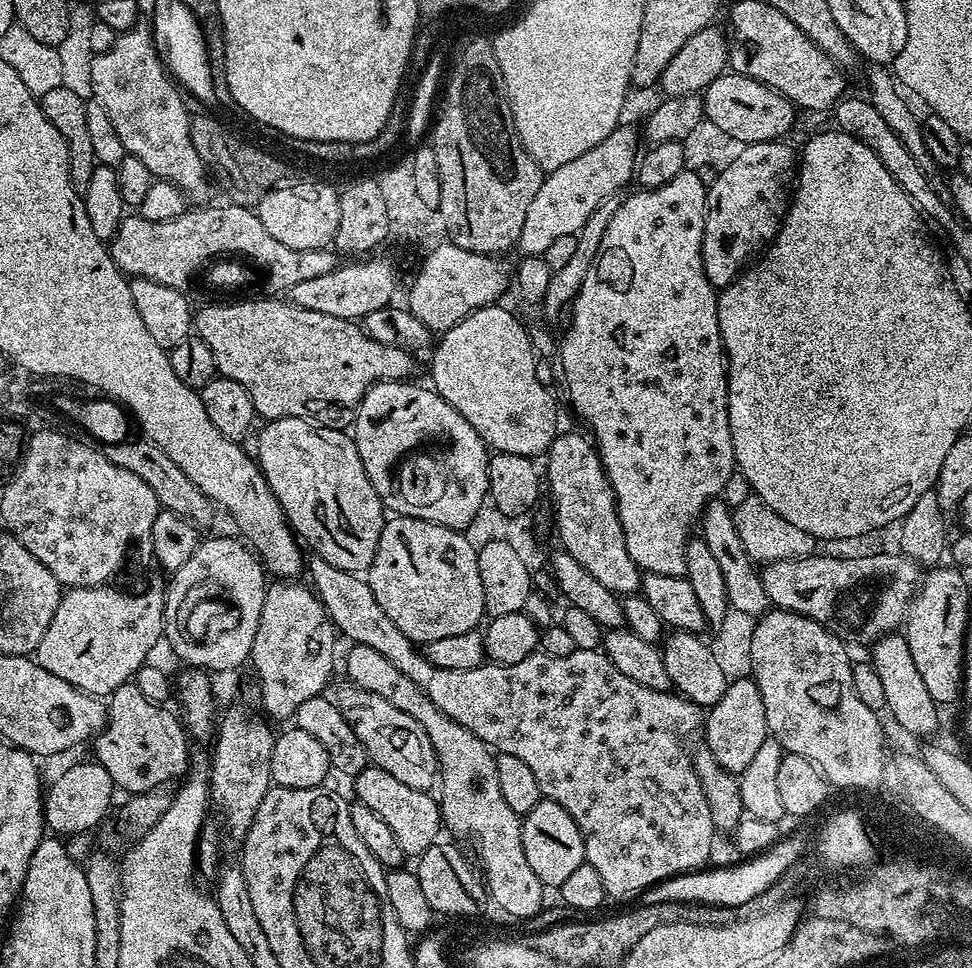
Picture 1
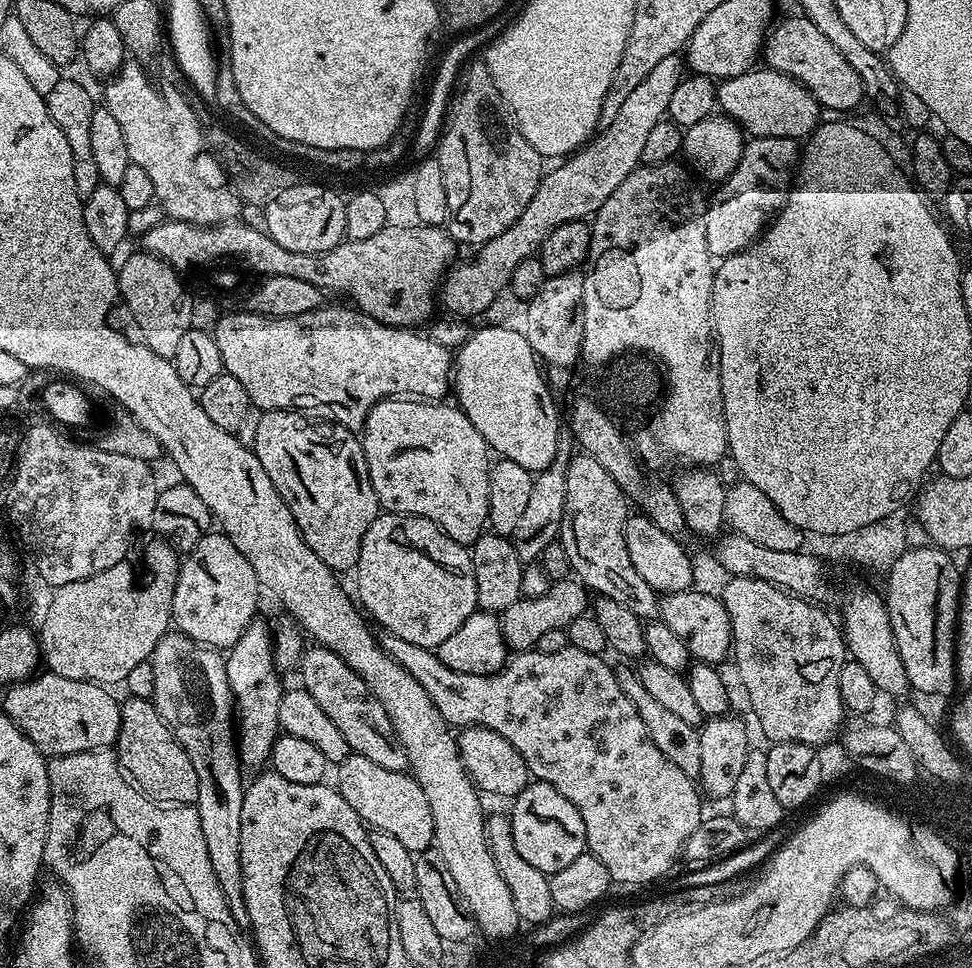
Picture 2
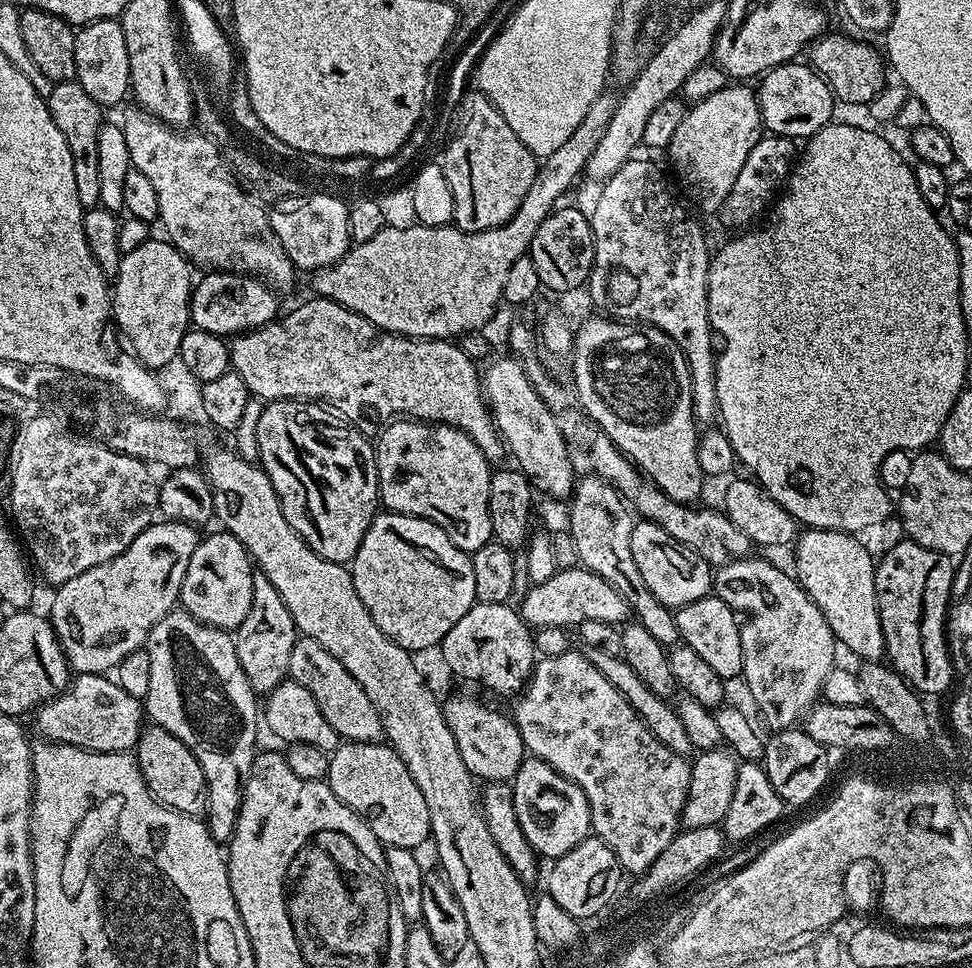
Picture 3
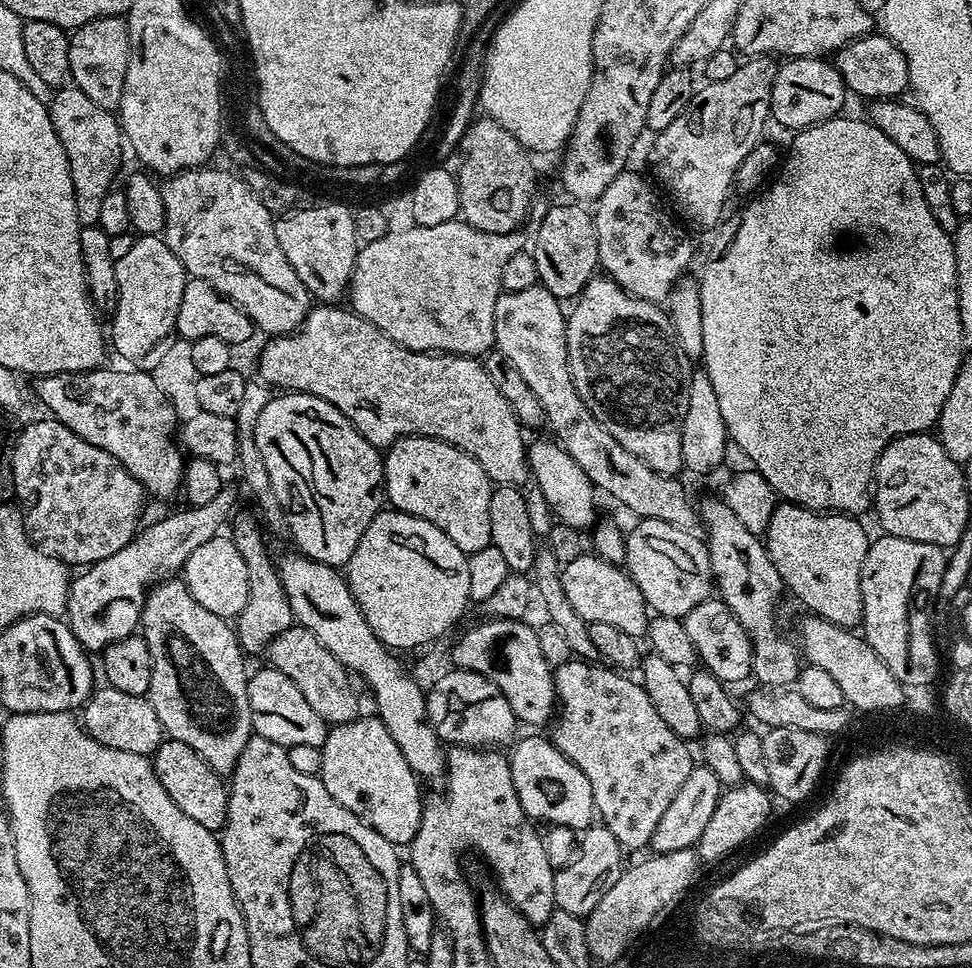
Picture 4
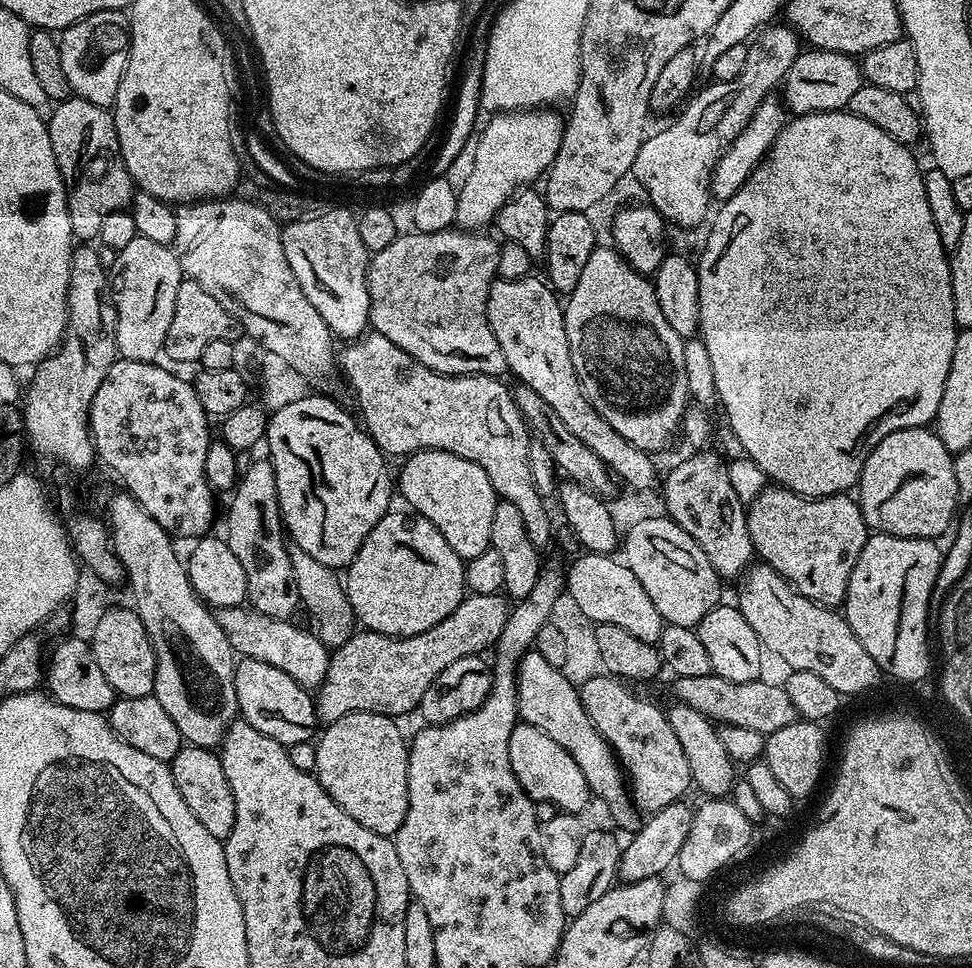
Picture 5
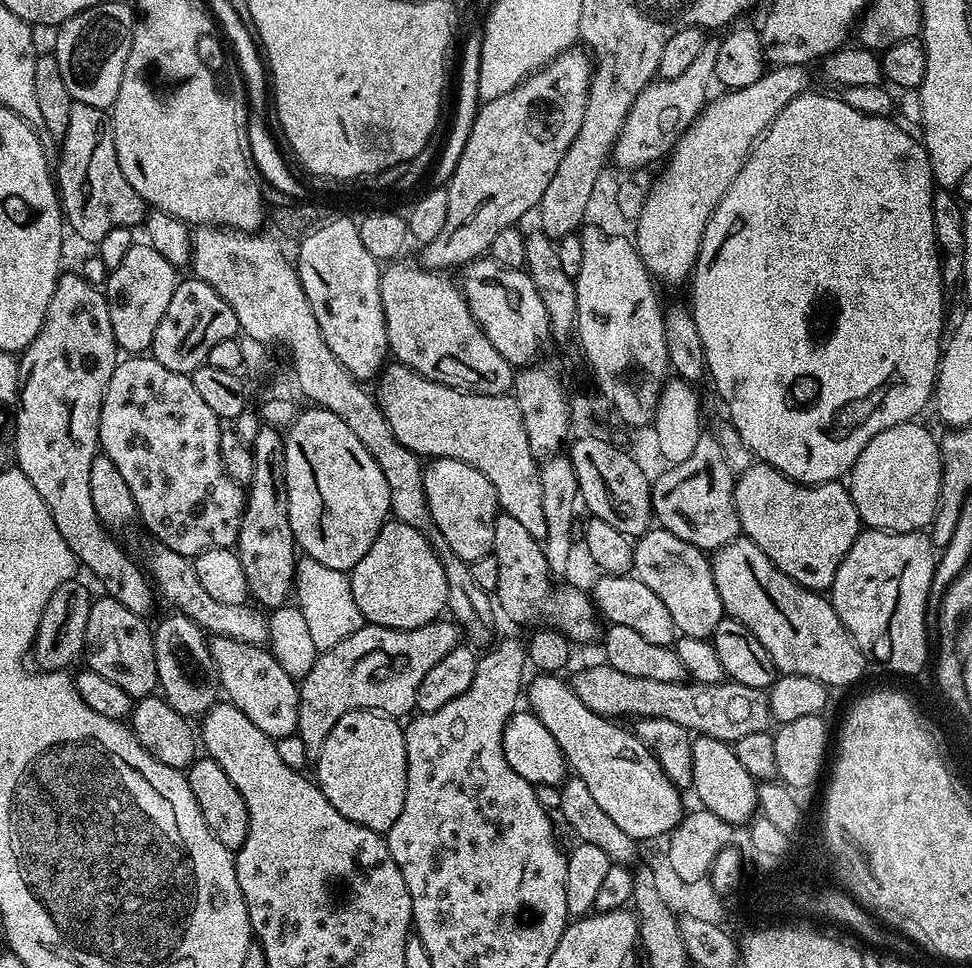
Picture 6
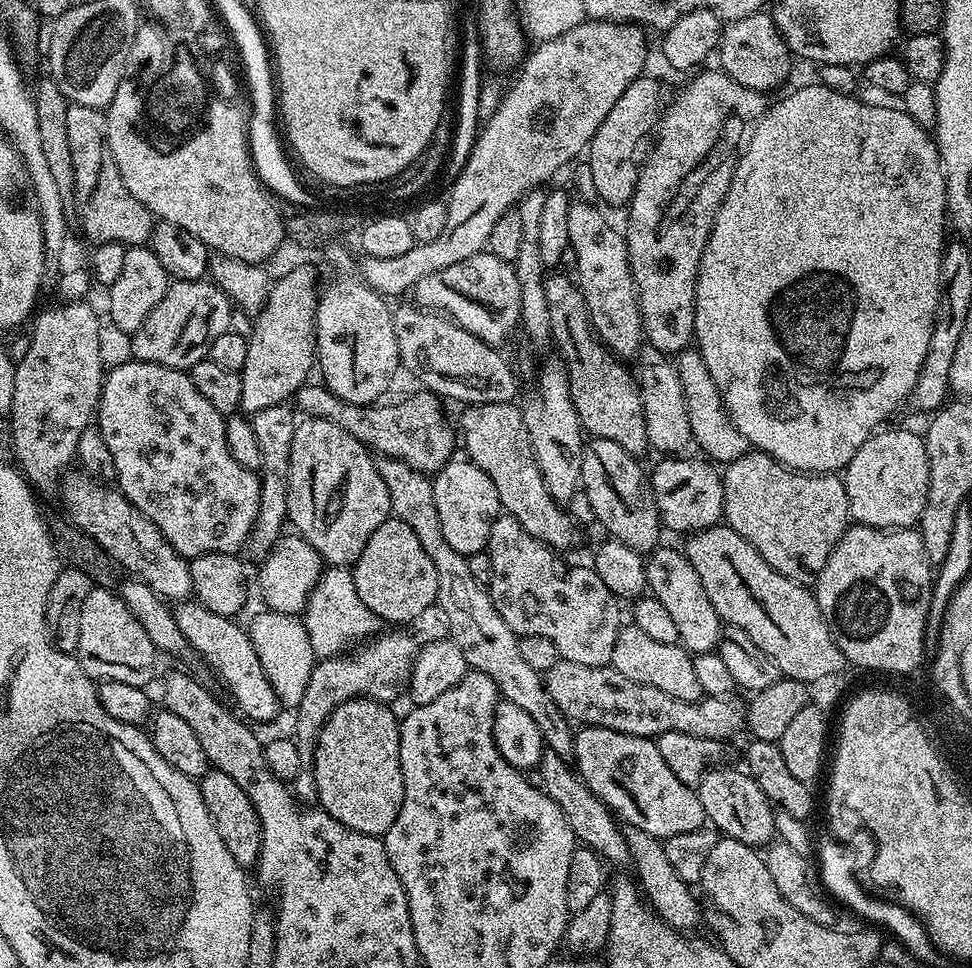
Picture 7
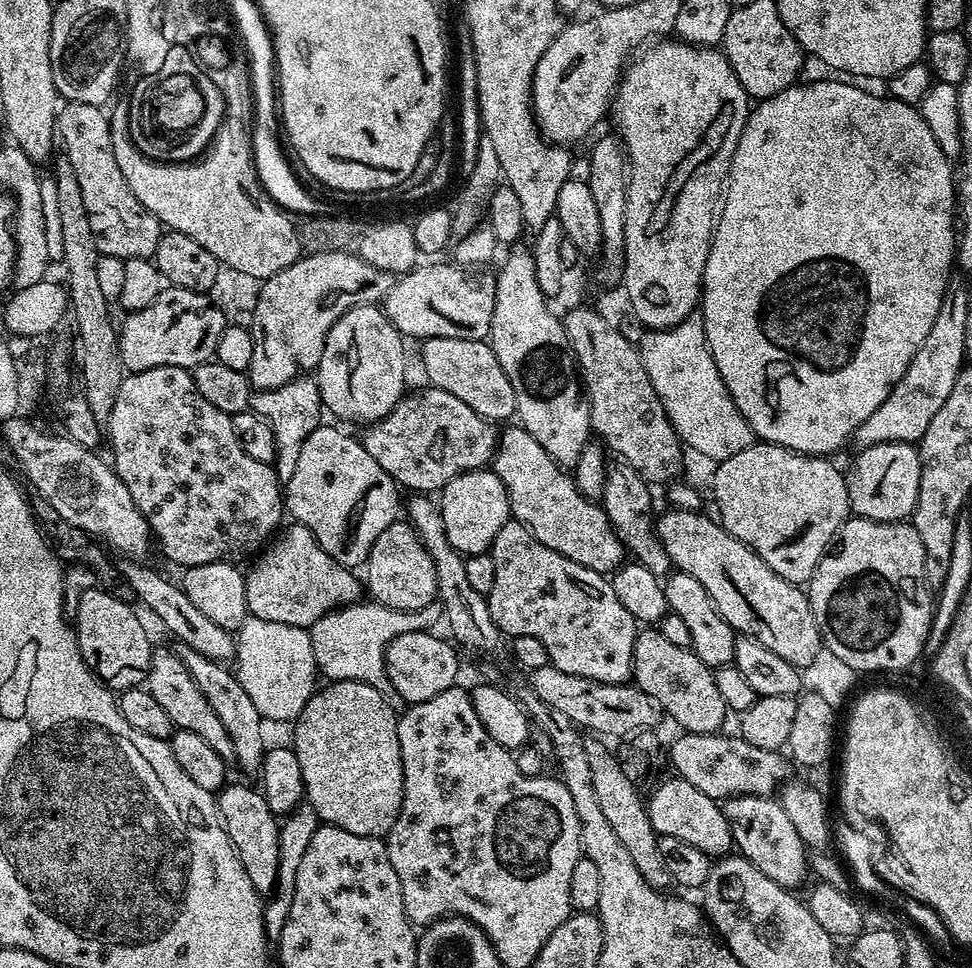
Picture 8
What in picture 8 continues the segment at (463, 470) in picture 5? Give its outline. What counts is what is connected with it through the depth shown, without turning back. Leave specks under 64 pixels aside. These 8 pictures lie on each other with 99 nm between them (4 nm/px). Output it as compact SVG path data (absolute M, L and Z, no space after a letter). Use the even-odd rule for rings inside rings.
M491 470L458 474L439 493L438 503L442 526L446 526L446 538L450 538L450 546L454 546L454 550L458 550L463 557L488 552L498 530L502 530L510 518L506 486L502 486L502 478Z

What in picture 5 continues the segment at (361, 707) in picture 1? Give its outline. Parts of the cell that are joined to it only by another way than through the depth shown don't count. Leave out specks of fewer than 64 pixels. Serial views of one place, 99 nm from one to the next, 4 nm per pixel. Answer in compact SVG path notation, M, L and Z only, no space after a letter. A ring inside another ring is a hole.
M251 606L217 608L214 615L218 626L226 634L233 653L258 662L270 662L270 666L278 666L278 670L290 674L294 682L309 690L319 689L326 678L330 649L323 644L315 631L307 632L306 629L292 624L296 622L291 619L270 618L266 614L256 612Z

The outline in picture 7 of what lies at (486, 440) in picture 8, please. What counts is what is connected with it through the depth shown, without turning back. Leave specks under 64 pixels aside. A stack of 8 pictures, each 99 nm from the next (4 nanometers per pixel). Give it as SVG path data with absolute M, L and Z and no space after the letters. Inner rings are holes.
M309 382L297 390L294 397L294 408L301 417L314 420L334 422L334 426L342 426L346 434L358 438L364 447L376 454L393 456L406 466L425 474L435 474L453 459L455 448L458 448L458 432L448 421L444 413L441 397L434 392L419 390L413 396L400 400L397 404L384 405L384 402L375 404L351 404L323 383Z

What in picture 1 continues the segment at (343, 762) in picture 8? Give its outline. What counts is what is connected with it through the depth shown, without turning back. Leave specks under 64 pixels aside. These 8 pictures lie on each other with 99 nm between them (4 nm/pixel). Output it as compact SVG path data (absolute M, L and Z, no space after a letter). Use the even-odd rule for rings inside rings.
M369 766L354 777L356 784L356 797L359 803L370 806L386 826L390 826L391 832L398 837L405 857L418 858L430 845L437 843L439 832L442 832L440 818L440 805L437 797L431 791L423 792L414 790L398 782L398 778L386 774L386 770L375 766Z

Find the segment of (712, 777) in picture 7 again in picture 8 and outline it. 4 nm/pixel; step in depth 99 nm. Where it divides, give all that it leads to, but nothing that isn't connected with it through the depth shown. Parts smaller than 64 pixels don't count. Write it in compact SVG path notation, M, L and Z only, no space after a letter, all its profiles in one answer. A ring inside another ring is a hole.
M730 796L723 801L724 817L730 826L732 843L735 851L758 866L766 878L774 878L778 886L789 890L799 889L804 875L809 875L806 846L802 838L798 838L798 830L786 818L786 810L782 810L779 799L767 796Z

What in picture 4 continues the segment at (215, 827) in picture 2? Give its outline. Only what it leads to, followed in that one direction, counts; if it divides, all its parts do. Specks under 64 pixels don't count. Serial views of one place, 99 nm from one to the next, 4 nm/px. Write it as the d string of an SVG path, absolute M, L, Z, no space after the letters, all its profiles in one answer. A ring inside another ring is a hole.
M180 578L162 580L149 591L140 622L152 659L147 698L154 706L154 714L158 714L158 722L162 722L165 733L171 739L186 742L186 746L197 752L216 773L225 778L231 777L238 754L242 754L246 742L254 734L248 697L250 672L244 669L246 653L240 647L235 627L225 617L213 614L206 610L206 606L194 602L194 594L190 594Z

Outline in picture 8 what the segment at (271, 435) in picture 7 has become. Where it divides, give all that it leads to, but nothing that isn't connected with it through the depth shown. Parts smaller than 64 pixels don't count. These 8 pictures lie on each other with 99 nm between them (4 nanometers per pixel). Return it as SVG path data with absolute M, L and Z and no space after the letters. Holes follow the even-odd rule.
M312 374L296 376L290 382L286 382L277 388L262 388L253 391L250 399L248 399L248 407L253 412L258 413L262 418L266 418L266 422L270 422L270 430L274 430L274 450L276 451L276 477L281 482L287 482L294 475L294 466L298 463L298 454L302 454L302 442L306 442L306 438L310 438L310 434L314 434L314 430L321 427L320 412L322 413L322 405L320 403L320 388L316 385L316 377Z

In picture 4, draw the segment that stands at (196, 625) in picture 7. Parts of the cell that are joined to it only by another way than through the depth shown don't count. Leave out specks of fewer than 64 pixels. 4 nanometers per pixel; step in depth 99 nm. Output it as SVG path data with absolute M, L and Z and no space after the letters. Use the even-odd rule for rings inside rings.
M263 666L248 677L248 697L252 711L252 731L270 742L278 742L286 749L294 746L314 746L320 749L326 742L330 725L306 702L298 686L282 674L282 670Z

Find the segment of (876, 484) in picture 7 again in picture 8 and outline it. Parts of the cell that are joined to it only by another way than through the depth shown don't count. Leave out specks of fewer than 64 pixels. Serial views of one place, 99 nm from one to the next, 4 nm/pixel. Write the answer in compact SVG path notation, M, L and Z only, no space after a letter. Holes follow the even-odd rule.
M902 441L875 444L857 451L852 469L847 469L848 506L857 517L878 522L904 522L911 517L918 500L920 454Z

